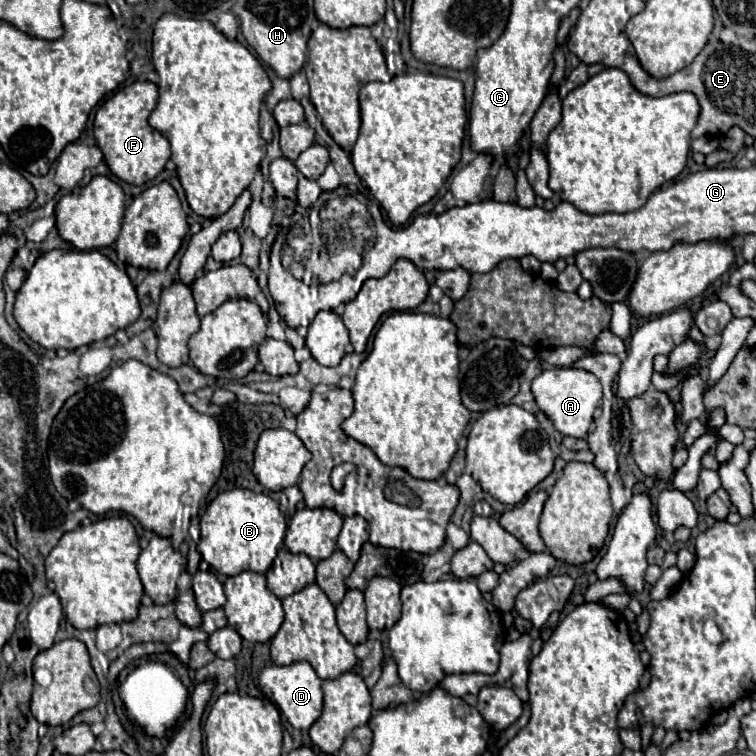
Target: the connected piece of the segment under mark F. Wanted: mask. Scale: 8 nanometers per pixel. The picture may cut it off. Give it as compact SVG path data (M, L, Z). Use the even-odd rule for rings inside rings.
M134 81L128 87L118 89L112 97L108 97L94 119L94 137L96 145L104 153L104 161L110 171L126 183L144 185L152 181L170 159L170 143L168 139L148 125L148 117L158 103L158 87L150 81Z

